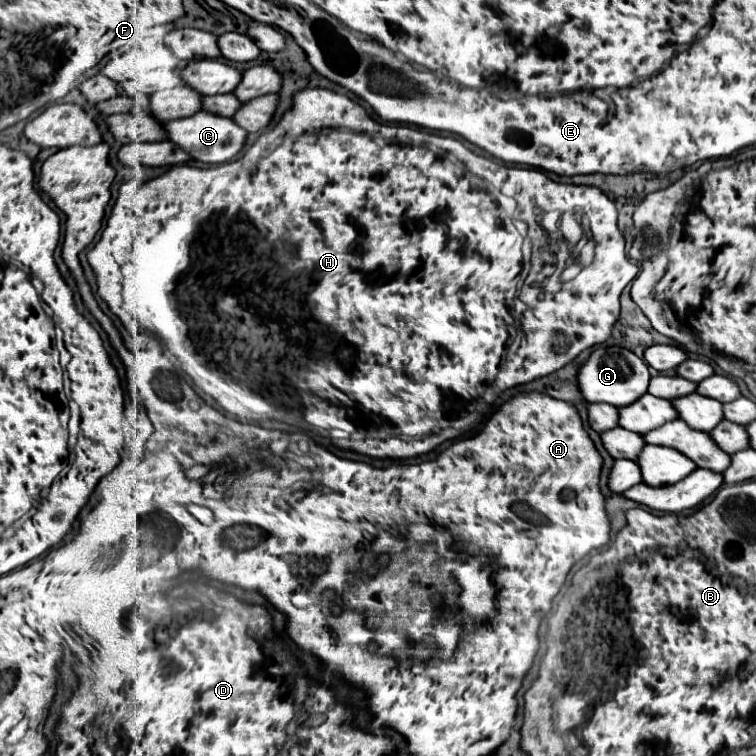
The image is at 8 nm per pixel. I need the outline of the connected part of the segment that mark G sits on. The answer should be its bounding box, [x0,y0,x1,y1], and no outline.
[579,347,649,407]

